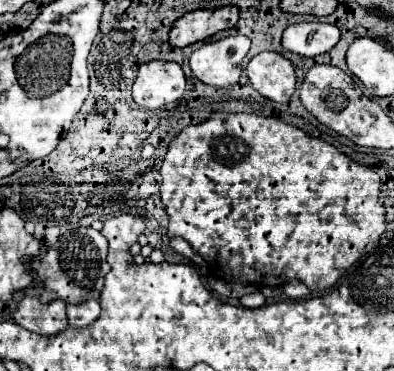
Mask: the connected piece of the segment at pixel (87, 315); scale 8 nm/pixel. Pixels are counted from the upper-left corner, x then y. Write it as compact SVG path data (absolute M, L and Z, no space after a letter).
M97 300L83 302L83 304L67 304L67 318L69 318L69 324L75 328L89 326L99 318L99 312L101 308Z

